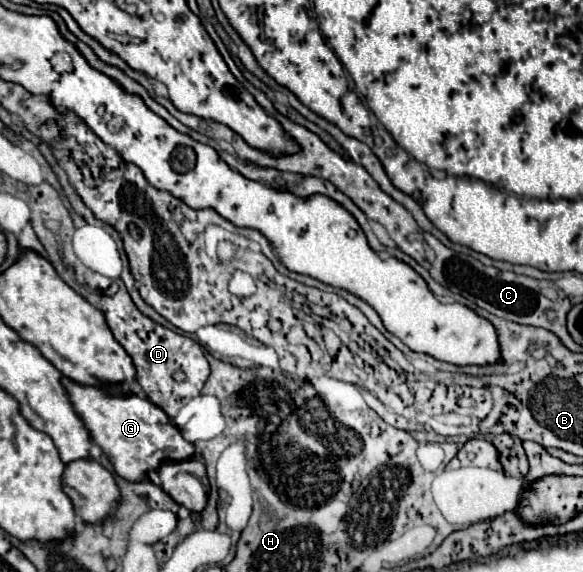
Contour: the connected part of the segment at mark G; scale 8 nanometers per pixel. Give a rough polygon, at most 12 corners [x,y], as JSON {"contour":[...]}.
{"contour":[[61,378],[91,442],[139,482],[195,448],[137,394]]}

